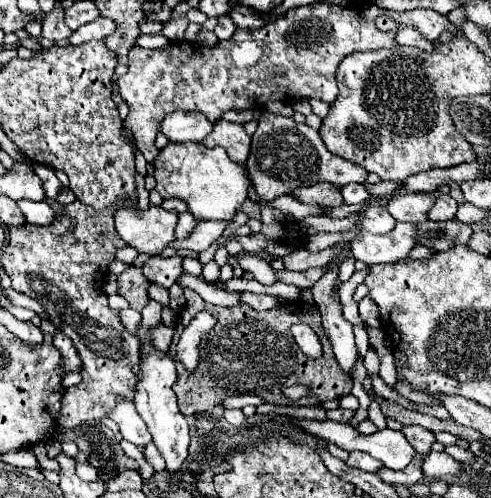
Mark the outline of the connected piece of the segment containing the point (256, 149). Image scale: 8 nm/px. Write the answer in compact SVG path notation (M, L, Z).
M263 111L257 123L259 127L251 137L251 155L247 159L247 169L263 201L271 201L281 195L287 195L291 189L309 187L313 183L323 181L333 183L337 187L367 181L367 169L329 153L319 137L319 131L307 127L305 123L297 125L291 117L275 115L269 111Z

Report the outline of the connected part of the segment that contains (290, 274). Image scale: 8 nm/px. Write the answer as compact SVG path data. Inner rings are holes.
M325 267L307 269L307 271L289 271L289 269L283 269L283 271L277 271L277 277L283 283L291 283L291 285L297 285L301 289L309 289L309 287L313 287L321 279L323 273L325 273Z

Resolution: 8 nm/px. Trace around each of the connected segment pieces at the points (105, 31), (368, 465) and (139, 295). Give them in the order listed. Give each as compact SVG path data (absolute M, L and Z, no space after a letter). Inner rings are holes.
M97 17L95 21L79 27L71 37L69 41L73 45L81 45L81 43L87 43L87 41L101 41L105 37L109 37L111 33L115 33L117 29L117 23L107 19L107 17Z
M351 451L349 453L349 459L345 461L349 463L349 467L357 467L357 469L363 469L363 471L369 471L369 473L377 473L383 465L371 457L367 457L365 453L359 453L359 451Z
M129 267L121 275L117 275L117 283L119 283L117 293L121 297L125 297L133 309L141 311L147 305L147 301L149 301L149 297L147 297L149 281L143 277L139 267Z

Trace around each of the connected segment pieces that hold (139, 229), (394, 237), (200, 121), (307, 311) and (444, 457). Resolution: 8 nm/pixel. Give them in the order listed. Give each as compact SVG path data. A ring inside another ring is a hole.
M151 205L147 211L119 209L115 213L115 229L123 241L147 255L161 255L175 241L177 213Z
M397 223L397 227L387 235L361 233L351 242L350 251L357 261L375 265L405 259L413 247L415 247L415 225Z
M171 113L163 119L161 133L169 137L169 141L185 143L185 141L201 141L213 131L213 123L203 113Z
M185 291L187 293L187 303L185 307L179 311L179 317L177 317L177 332L173 336L171 346L167 352L167 355L174 360L177 369L177 380L173 384L173 391L177 395L177 403L179 403L179 411L183 415L197 415L197 413L209 413L213 407L217 407L225 397L229 395L243 395L243 393L253 393L257 397L261 397L263 401L269 401L269 403L275 403L275 405L287 405L289 399L285 397L283 389L285 387L291 387L291 385L305 385L309 387L309 395L303 401L303 405L313 405L313 403L323 403L323 401L329 401L329 399L341 399L343 395L349 395L351 393L351 387L353 387L353 381L351 377L347 377L341 369L339 369L339 363L335 361L335 355L331 351L331 343L327 341L327 337L323 339L323 357L321 359L309 359L305 357L301 351L297 351L297 343L289 331L289 327L293 323L307 323L311 327L315 327L317 335L323 337L323 327L321 327L321 313L315 305L307 305L303 301L293 301L293 303L283 303L279 305L277 309L269 309L269 311L255 311L253 307L249 305L237 305L237 307L215 307L215 305L209 305L205 301L201 301L201 297L195 293L195 291ZM199 309L207 309L209 313L215 315L217 323L215 327L205 333L201 337L201 343L199 343L199 351L201 351L201 359L203 359L203 373L201 371L195 371L195 373L189 373L181 362L176 357L176 344L179 340L180 333L191 323L191 319L195 317L195 311Z
M431 451L423 461L423 473L427 479L447 479L449 475L465 475L465 469L459 461L451 459L447 453Z

